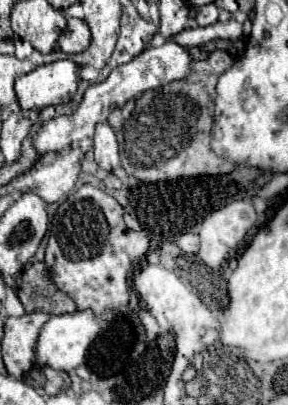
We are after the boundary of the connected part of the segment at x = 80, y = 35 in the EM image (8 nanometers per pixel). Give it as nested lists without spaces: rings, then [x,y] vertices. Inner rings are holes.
[[[68,17],[68,25],[58,37],[58,47],[64,53],[74,55],[74,53],[82,53],[88,45],[90,45],[90,29],[88,29],[88,25],[84,21],[80,21],[80,19]]]

